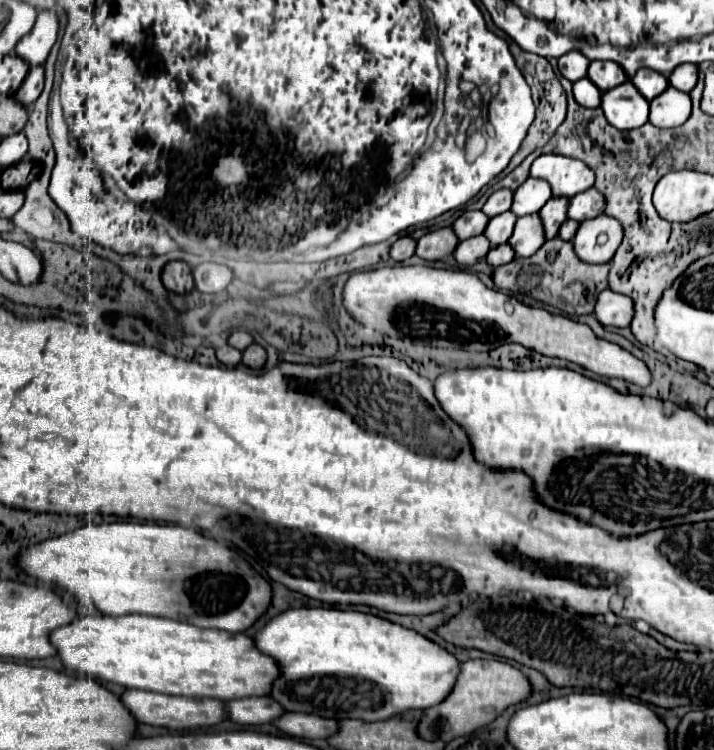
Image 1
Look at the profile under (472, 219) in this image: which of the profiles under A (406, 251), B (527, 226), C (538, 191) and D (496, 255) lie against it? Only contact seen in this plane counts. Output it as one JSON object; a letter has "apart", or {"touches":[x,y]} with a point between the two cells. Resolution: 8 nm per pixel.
{"A":"apart","B":"apart","C":"apart","D":"apart"}

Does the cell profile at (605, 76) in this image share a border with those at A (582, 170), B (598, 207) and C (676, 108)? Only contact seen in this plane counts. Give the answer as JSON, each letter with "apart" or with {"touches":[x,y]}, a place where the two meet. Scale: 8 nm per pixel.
{"A":"apart","B":"apart","C":"apart"}

